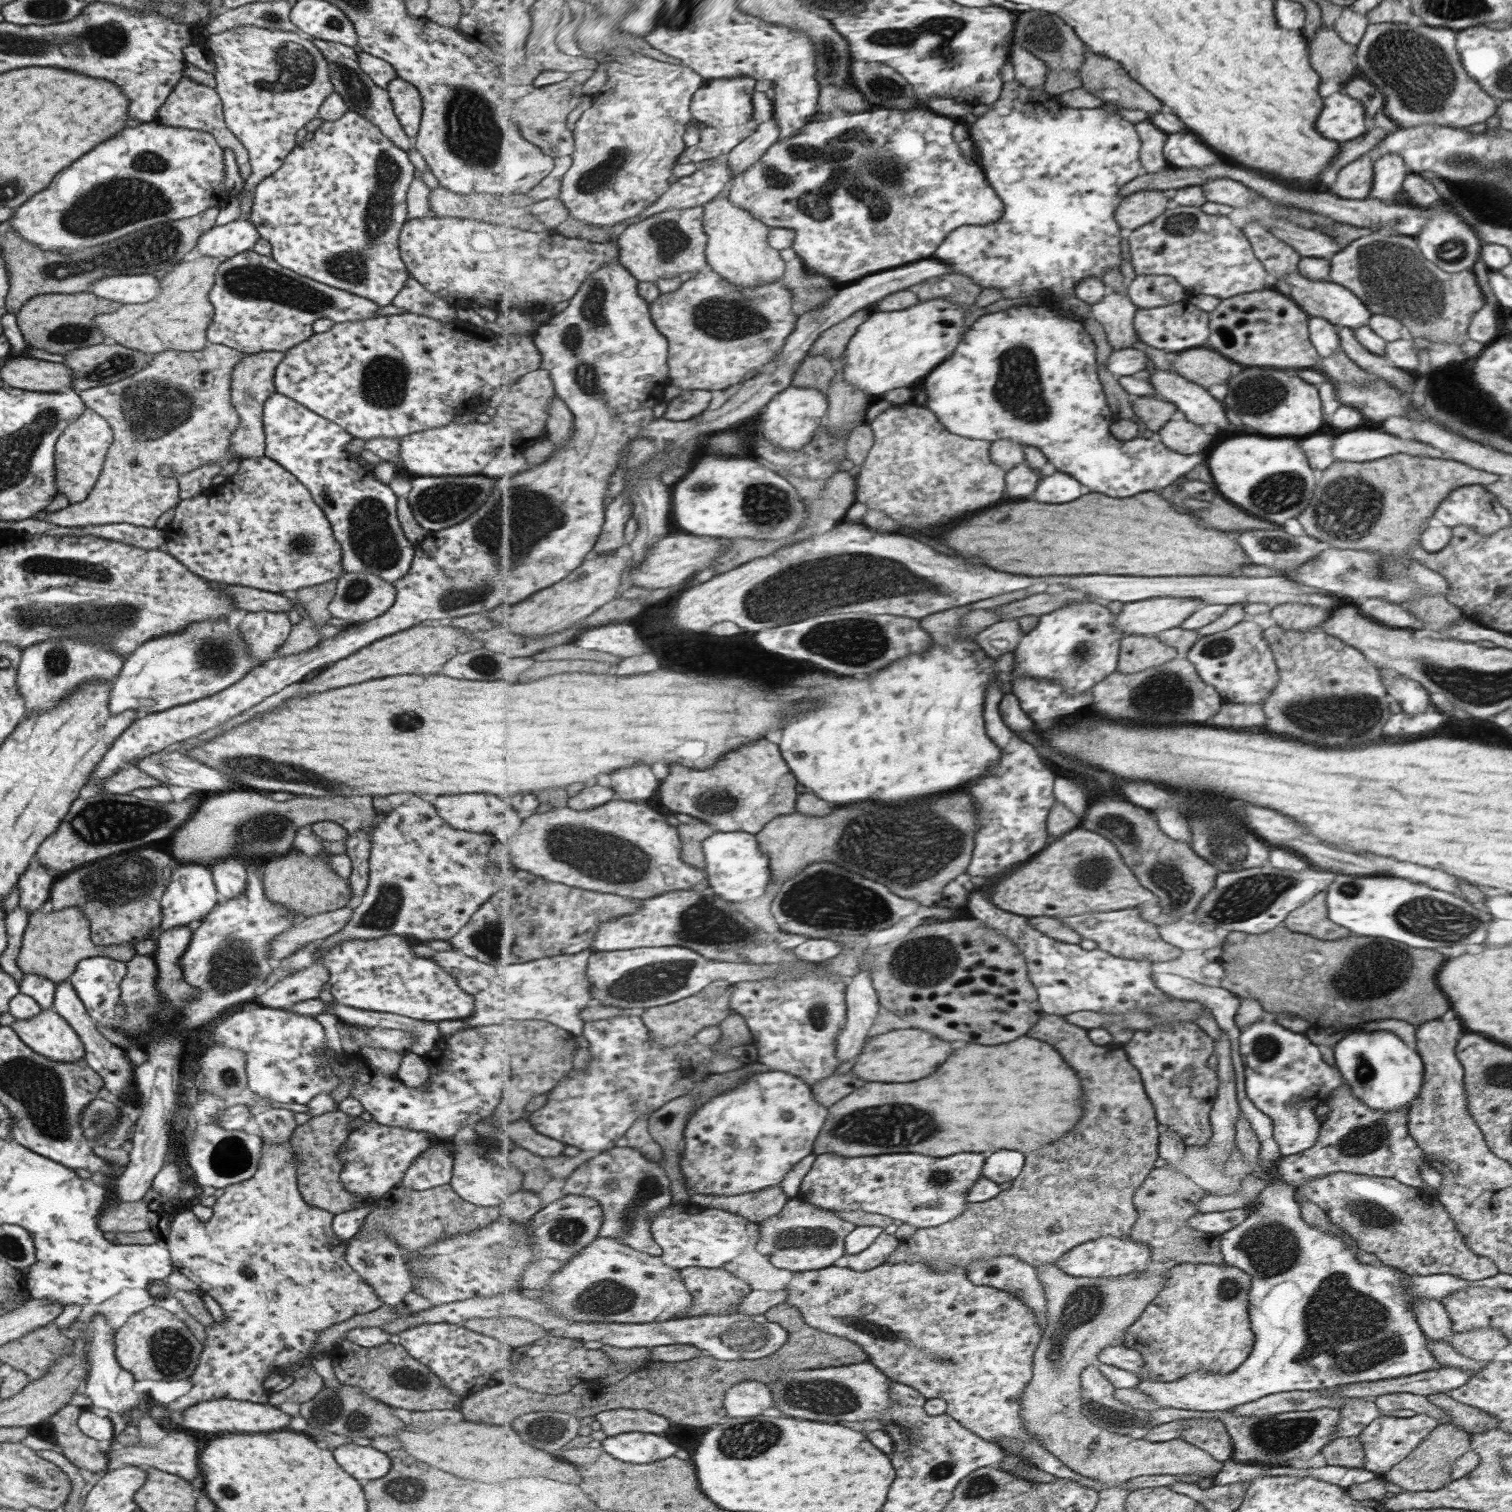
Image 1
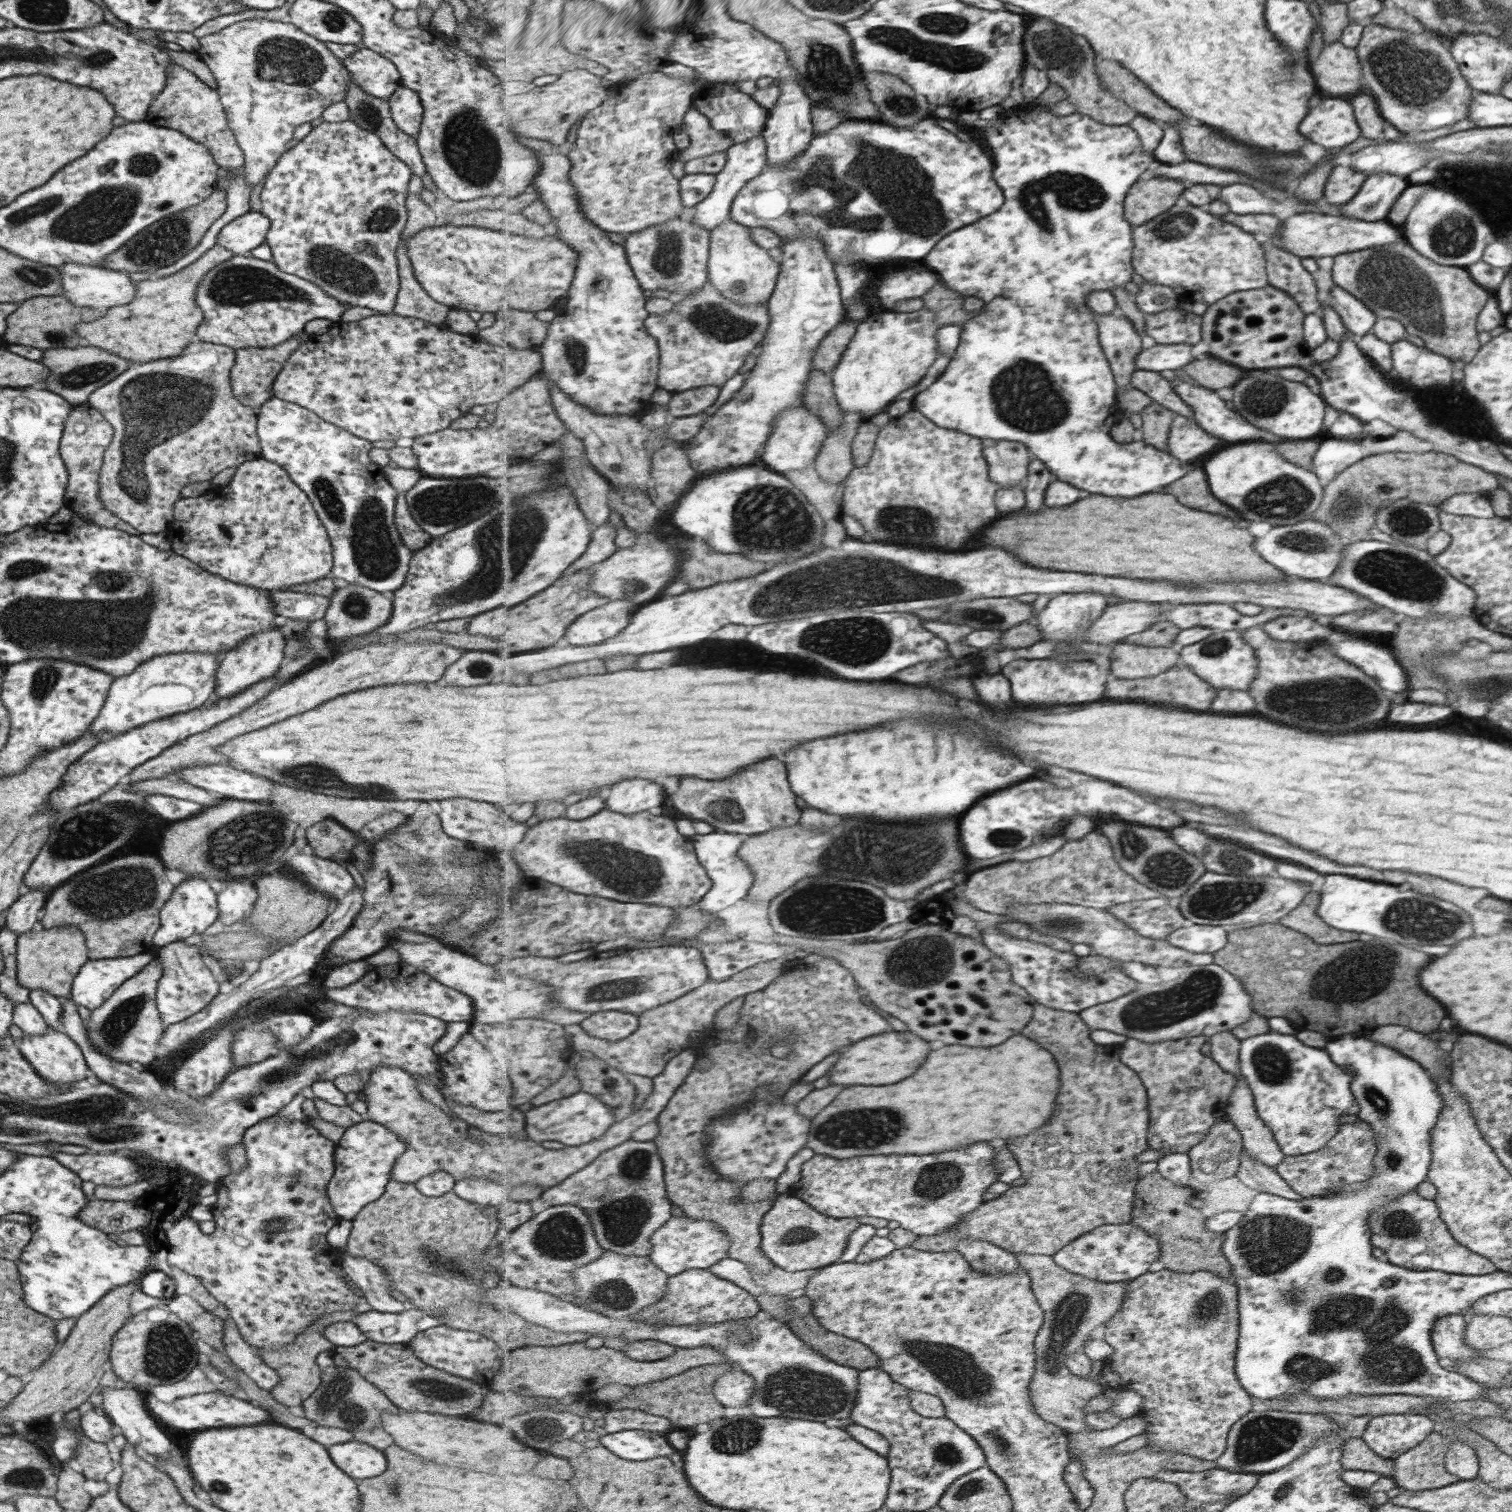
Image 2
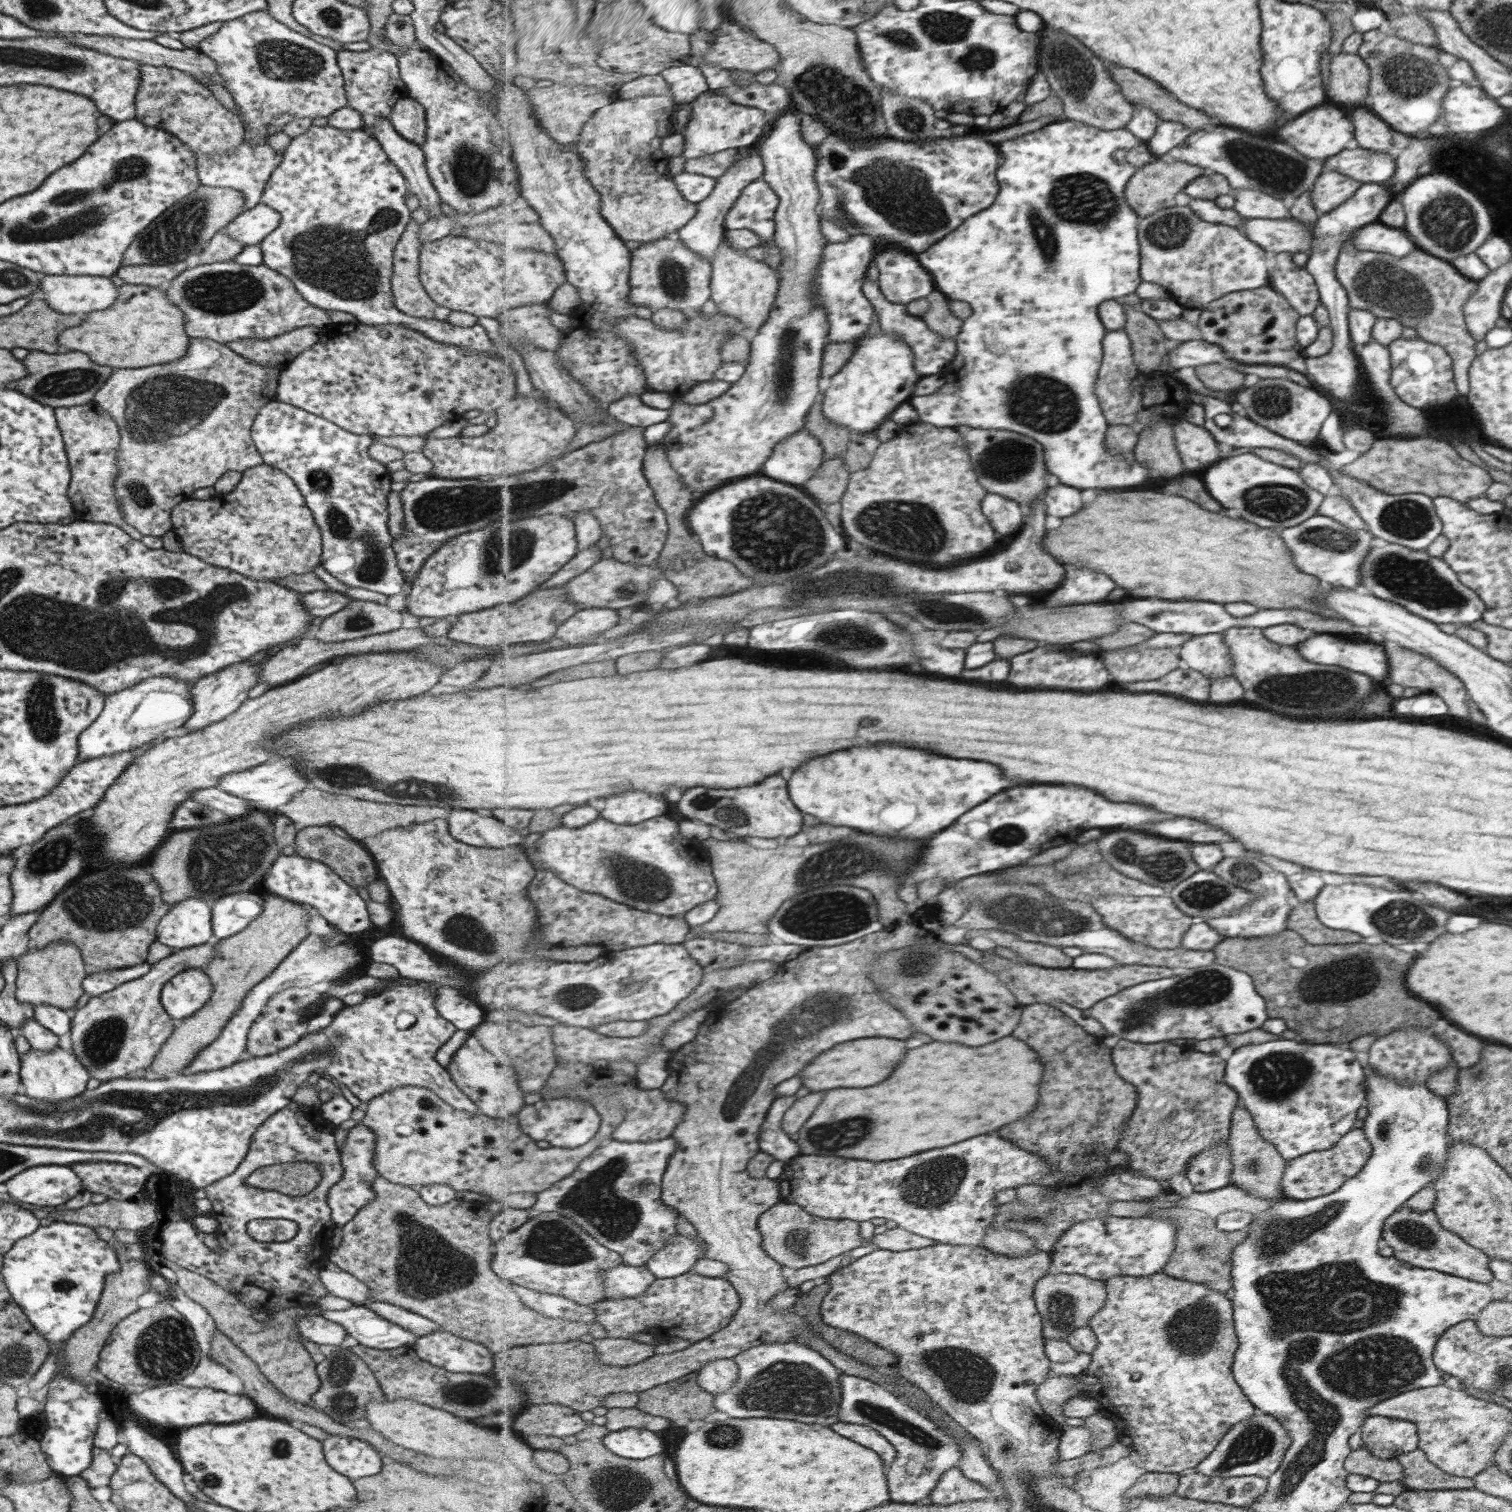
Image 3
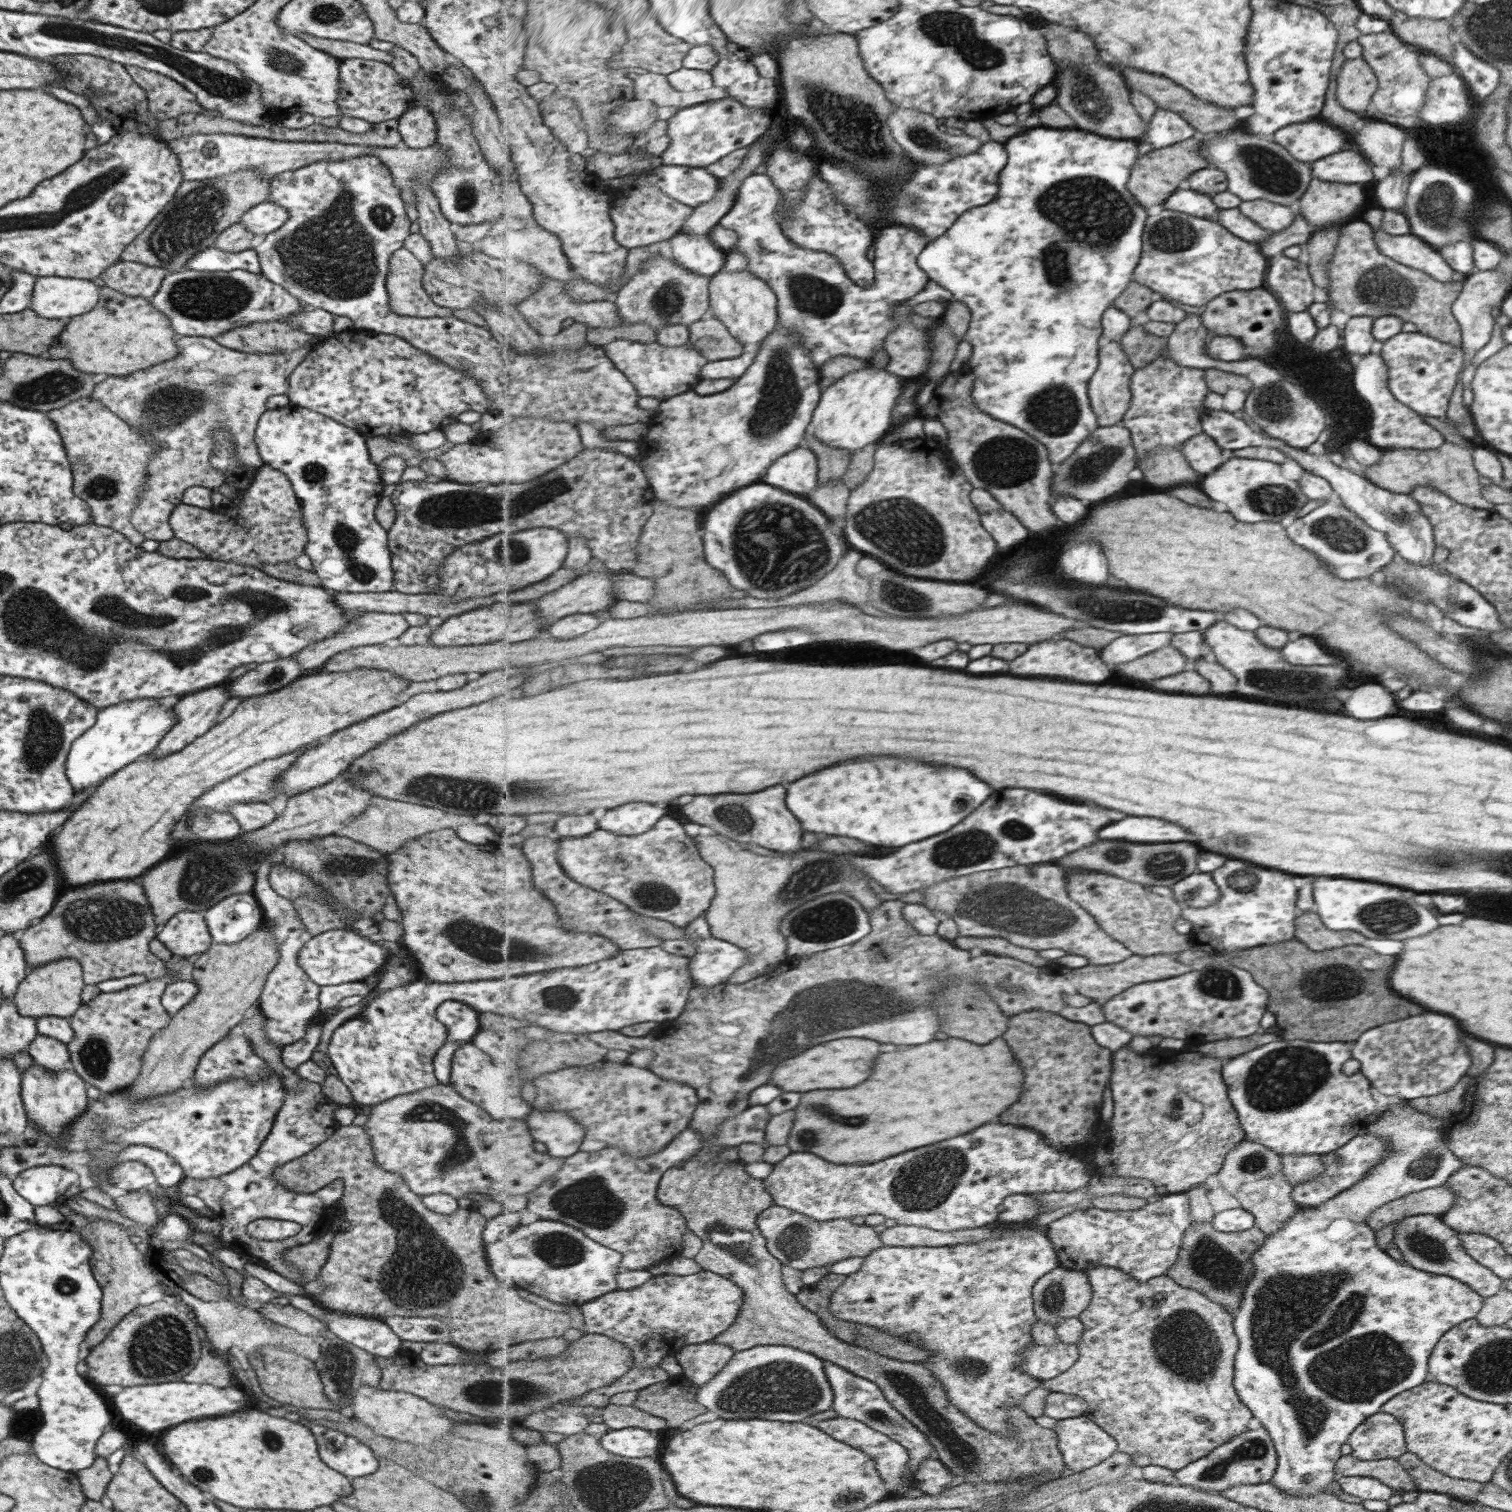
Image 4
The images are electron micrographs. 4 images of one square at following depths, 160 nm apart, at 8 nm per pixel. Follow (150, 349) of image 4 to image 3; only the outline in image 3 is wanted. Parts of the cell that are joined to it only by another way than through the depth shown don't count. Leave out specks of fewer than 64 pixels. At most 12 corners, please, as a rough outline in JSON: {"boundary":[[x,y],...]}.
{"boundary":[[123,283],[58,334],[113,370],[164,365],[188,347],[165,286]]}

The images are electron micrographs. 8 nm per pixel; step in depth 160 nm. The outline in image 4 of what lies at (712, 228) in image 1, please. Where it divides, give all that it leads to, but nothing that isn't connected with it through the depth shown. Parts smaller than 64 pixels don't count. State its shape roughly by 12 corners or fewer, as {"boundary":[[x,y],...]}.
{"boundary":[[745,269],[710,281],[714,318],[756,351],[780,322],[779,298]]}

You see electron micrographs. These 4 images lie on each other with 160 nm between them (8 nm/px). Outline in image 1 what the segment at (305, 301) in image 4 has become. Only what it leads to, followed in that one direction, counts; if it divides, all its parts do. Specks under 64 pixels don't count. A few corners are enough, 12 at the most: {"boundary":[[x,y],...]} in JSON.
{"boundary":[[353,111],[253,190],[282,268],[392,304],[414,168]]}

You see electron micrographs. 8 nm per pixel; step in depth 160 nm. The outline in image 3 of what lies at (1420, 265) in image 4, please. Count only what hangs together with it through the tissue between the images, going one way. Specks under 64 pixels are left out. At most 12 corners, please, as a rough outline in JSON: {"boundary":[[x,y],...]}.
{"boundary":[[1375,221],[1347,239],[1357,250],[1404,257],[1417,250],[1405,232]]}

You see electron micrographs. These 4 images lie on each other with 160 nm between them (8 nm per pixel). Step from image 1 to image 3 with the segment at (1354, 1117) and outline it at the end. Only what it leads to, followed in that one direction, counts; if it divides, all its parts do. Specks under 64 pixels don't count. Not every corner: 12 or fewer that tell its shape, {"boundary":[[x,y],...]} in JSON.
{"boundary":[[1359,1128],[1331,1149],[1287,1161],[1287,1199],[1331,1194],[1360,1173],[1371,1143]]}

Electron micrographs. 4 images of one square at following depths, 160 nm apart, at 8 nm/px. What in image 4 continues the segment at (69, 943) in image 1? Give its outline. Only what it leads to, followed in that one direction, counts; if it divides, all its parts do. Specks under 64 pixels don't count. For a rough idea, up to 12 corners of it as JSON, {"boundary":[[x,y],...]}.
{"boundary":[[80,964],[28,969],[12,1000],[20,1015],[67,1018],[79,1008]]}

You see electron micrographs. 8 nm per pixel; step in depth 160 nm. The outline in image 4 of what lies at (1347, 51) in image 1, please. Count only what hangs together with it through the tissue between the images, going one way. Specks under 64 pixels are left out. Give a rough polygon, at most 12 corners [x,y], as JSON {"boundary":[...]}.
{"boundary":[[1345,59],[1334,80],[1336,101],[1365,114],[1377,89],[1371,66]]}

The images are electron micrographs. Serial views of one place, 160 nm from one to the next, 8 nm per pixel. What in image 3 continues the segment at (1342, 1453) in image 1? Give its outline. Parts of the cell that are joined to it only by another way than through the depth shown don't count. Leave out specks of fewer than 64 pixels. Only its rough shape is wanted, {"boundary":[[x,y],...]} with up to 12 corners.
{"boundary":[[1363,1446],[1351,1450],[1343,1465],[1348,1474],[1379,1483],[1402,1482],[1395,1458],[1377,1458]]}

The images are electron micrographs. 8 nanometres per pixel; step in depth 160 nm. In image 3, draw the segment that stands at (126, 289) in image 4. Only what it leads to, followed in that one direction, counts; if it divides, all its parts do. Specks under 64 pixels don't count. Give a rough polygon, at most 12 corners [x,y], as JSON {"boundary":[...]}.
{"boundary":[[182,261],[128,265],[114,274],[127,284],[161,287],[186,269]]}

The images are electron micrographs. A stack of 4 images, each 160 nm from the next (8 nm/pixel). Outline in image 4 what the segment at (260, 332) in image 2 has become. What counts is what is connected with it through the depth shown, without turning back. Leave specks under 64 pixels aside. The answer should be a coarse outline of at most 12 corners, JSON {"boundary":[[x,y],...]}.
{"boundary":[[180,270],[149,302],[210,339],[303,307],[260,273]]}

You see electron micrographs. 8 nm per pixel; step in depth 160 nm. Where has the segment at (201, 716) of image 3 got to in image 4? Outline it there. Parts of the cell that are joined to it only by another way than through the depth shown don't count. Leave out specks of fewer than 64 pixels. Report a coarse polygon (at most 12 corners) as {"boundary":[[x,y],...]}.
{"boundary":[[230,682],[181,696],[151,756],[178,752],[214,726]]}

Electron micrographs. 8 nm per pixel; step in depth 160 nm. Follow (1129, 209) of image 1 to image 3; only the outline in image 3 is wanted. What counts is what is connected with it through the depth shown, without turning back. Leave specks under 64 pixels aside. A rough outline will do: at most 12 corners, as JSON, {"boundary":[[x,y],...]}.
{"boundary":[[1156,160],[1128,182],[1126,198],[1145,218],[1178,206],[1205,171]]}

